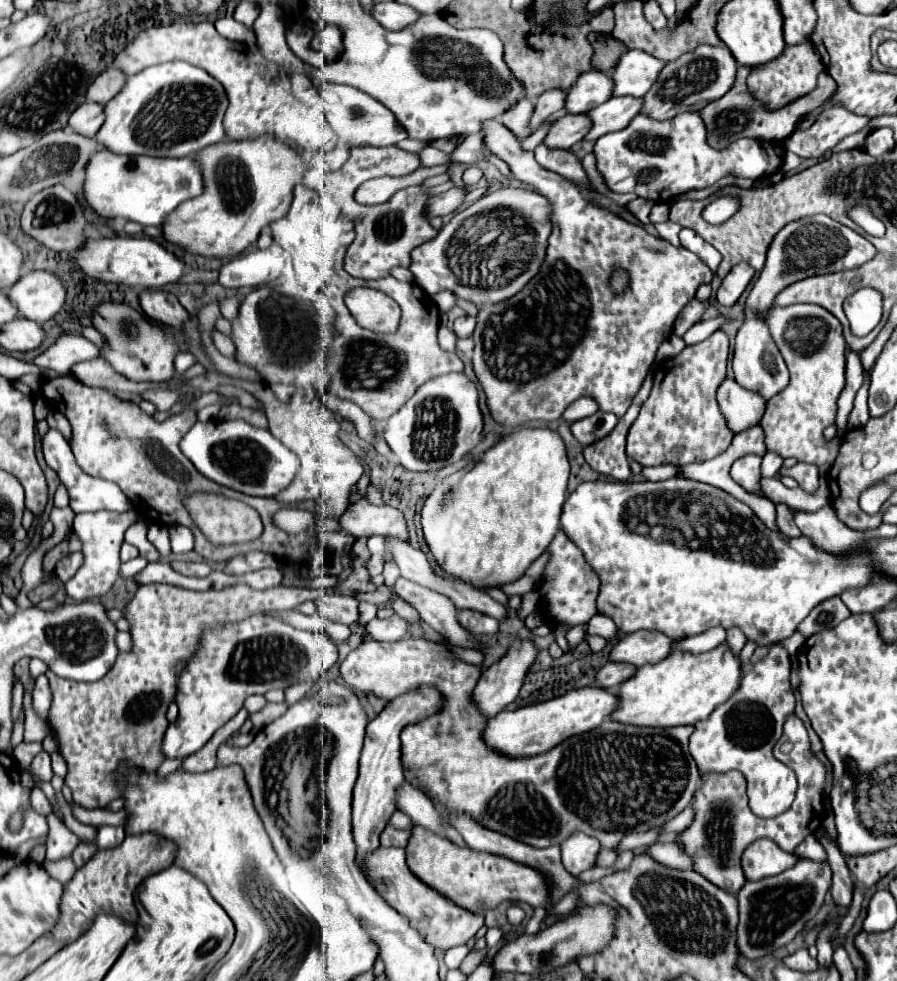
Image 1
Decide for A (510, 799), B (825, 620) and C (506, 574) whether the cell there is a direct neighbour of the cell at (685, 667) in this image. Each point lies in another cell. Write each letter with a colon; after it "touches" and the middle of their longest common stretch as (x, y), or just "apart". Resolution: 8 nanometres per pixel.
A: touches (648, 727)
B: apart
C: apart

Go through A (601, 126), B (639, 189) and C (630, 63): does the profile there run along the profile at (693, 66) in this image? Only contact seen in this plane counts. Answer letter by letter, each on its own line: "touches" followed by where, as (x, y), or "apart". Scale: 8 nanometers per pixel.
A: touches (641, 105)
B: touches (668, 119)
C: touches (654, 81)

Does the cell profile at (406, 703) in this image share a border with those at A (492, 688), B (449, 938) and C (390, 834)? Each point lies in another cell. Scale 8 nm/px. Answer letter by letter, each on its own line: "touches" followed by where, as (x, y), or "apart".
A: apart
B: touches (368, 852)
C: touches (380, 833)

